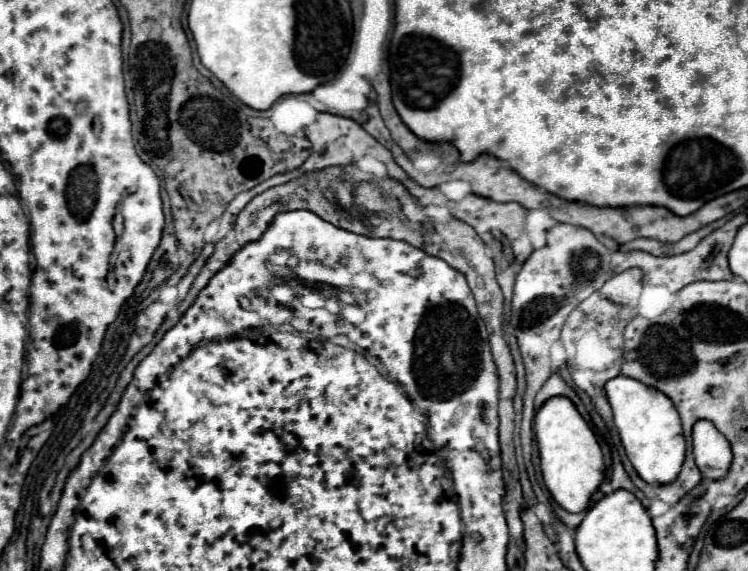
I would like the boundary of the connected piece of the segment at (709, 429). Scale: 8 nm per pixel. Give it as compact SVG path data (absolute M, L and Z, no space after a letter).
M696 422L694 432L694 458L704 478L722 480L732 464L730 442L714 428L712 422Z

